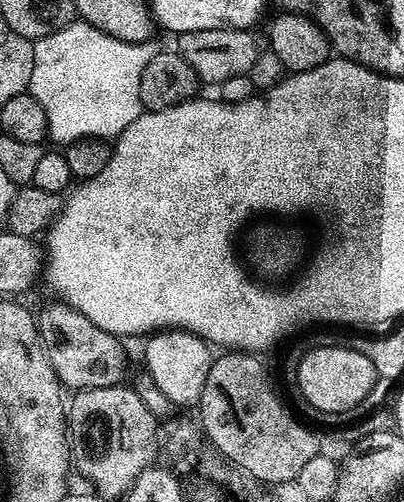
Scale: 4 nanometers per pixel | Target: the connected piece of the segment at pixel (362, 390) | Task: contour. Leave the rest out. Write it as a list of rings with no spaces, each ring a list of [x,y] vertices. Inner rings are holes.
[[[341,346],[315,348],[311,352],[299,355],[300,365],[297,369],[299,389],[310,405],[328,413],[341,413],[354,407],[362,408],[367,402],[369,391],[376,381],[373,361],[365,353]]]

